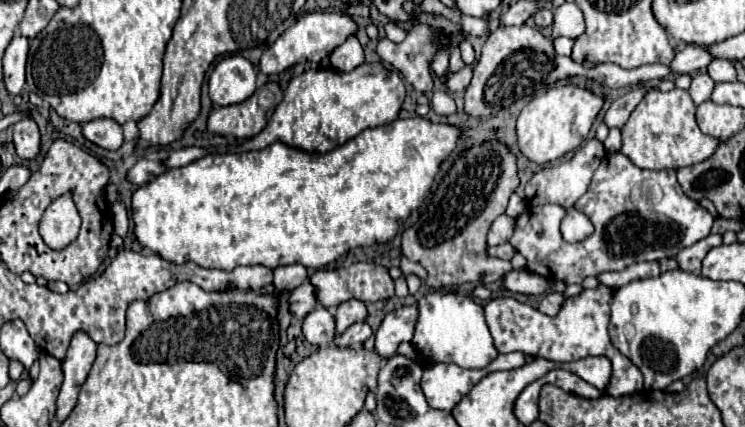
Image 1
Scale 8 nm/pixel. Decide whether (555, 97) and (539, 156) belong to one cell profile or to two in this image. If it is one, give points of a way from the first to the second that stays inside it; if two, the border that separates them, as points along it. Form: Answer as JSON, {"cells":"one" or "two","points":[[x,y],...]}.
{"cells":"one","points":[[547,127]]}

